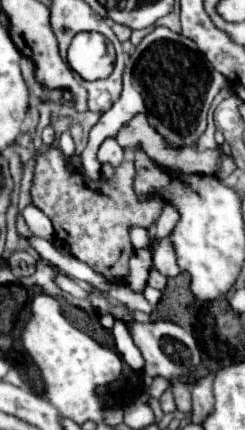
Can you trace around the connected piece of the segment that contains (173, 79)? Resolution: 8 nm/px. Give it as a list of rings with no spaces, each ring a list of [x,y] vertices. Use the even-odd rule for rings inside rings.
[[[154,27],[154,31],[140,41],[140,45],[130,55],[130,61],[126,63],[118,101],[90,131],[88,145],[80,155],[84,173],[88,173],[88,177],[100,177],[100,163],[96,159],[100,143],[104,137],[116,137],[118,129],[124,127],[136,113],[144,113],[170,145],[194,145],[206,129],[206,113],[212,99],[228,85],[228,79],[212,67],[212,63],[204,57],[194,41],[166,27]]]

